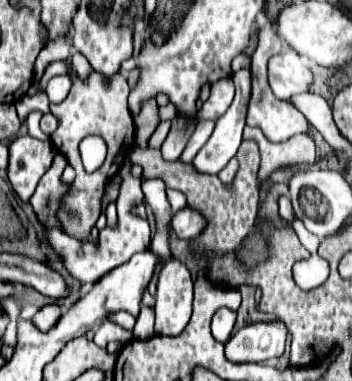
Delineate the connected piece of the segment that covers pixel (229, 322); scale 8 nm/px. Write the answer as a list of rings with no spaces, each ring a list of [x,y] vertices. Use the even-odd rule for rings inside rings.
[[[220,308],[212,318],[212,336],[218,338],[220,342],[226,342],[234,328],[234,320],[236,320],[236,312],[228,308]]]

